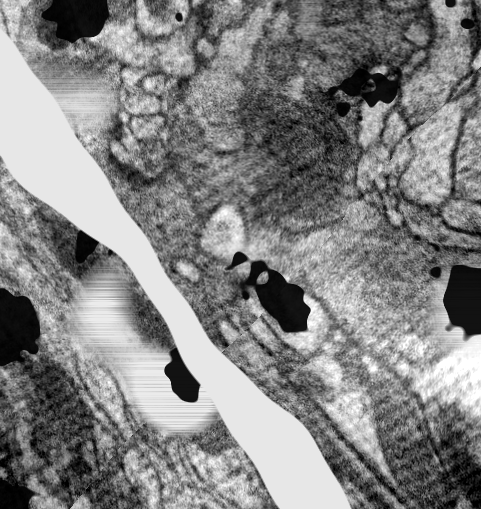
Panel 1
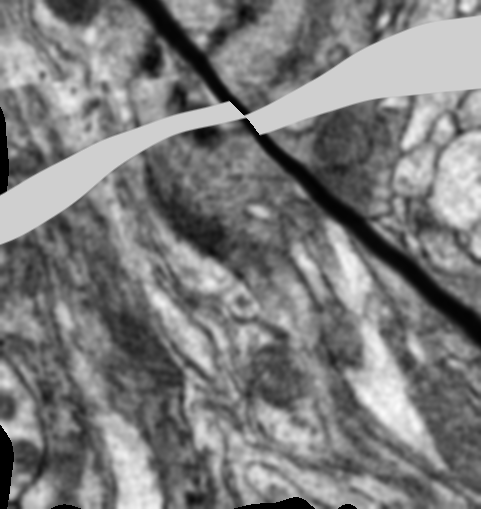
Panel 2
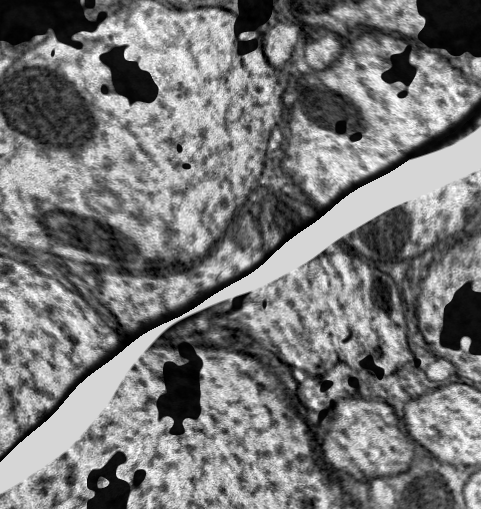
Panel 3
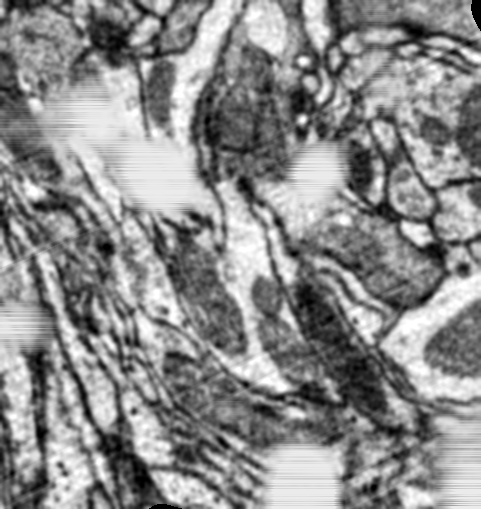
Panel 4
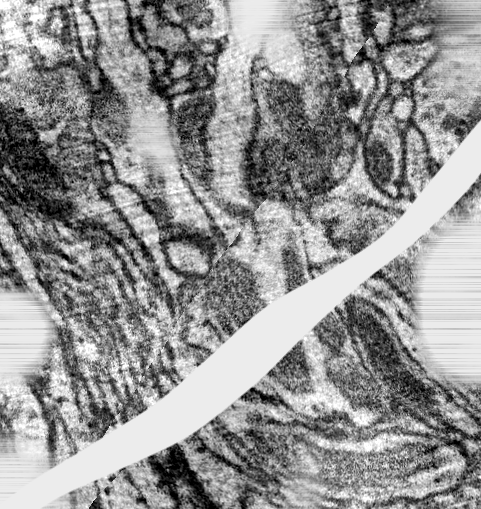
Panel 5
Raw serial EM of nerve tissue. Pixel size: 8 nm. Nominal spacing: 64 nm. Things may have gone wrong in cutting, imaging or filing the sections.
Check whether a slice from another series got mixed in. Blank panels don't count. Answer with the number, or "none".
3

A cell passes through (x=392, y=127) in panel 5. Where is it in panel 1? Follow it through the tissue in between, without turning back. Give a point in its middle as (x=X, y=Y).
(x=423, y=224)

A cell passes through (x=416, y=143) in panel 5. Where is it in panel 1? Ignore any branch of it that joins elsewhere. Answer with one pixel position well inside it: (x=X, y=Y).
(x=463, y=216)

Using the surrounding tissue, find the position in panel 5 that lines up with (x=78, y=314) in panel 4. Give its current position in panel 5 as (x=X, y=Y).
(x=91, y=373)

